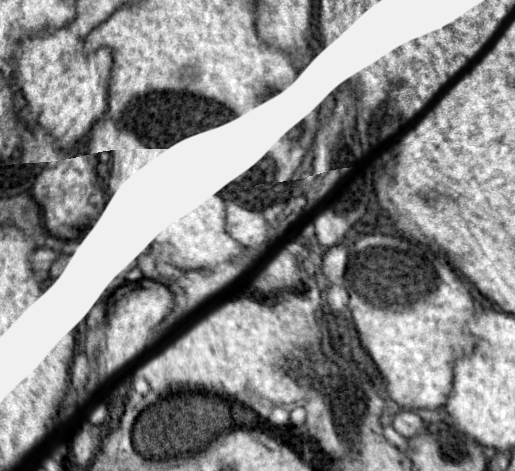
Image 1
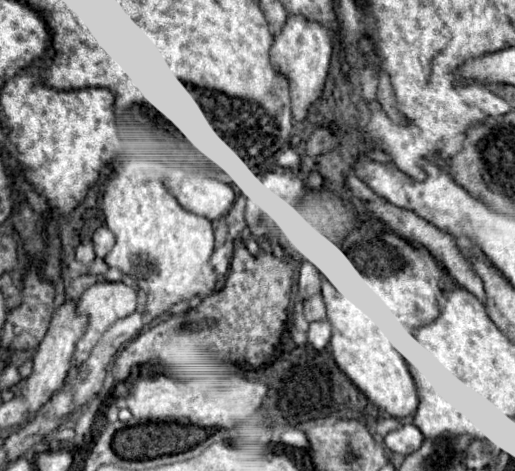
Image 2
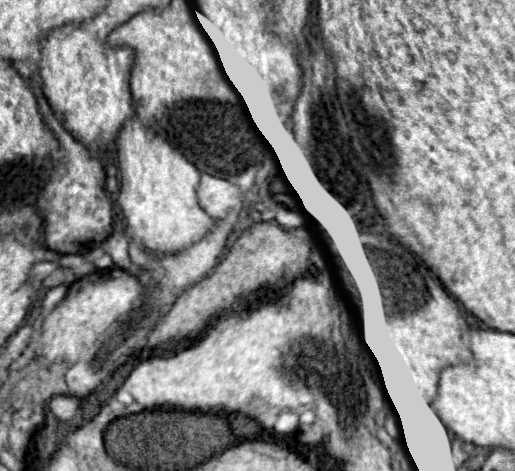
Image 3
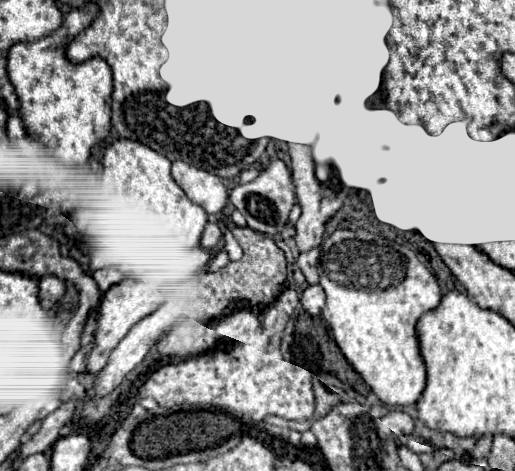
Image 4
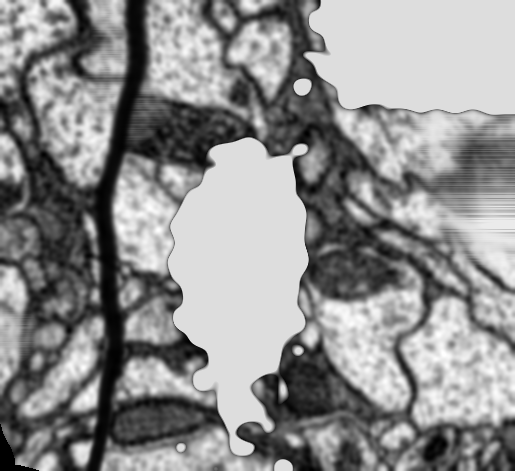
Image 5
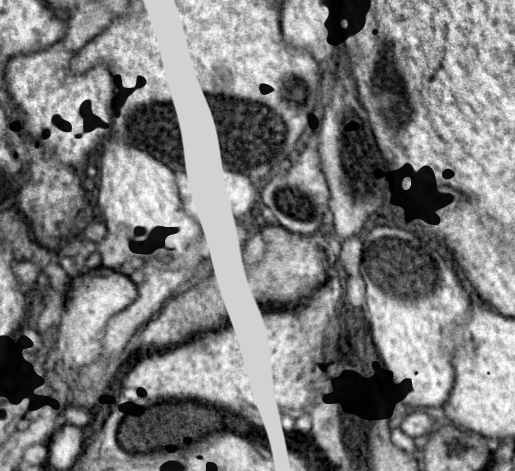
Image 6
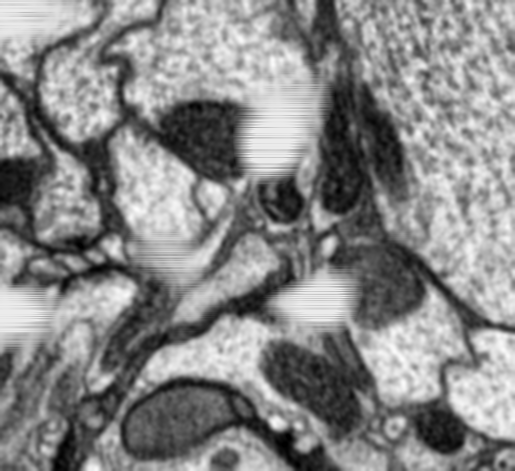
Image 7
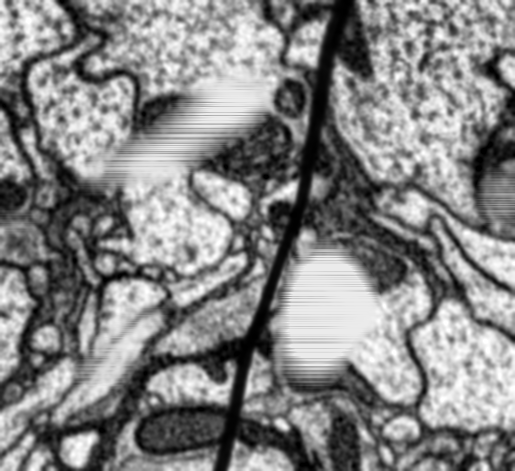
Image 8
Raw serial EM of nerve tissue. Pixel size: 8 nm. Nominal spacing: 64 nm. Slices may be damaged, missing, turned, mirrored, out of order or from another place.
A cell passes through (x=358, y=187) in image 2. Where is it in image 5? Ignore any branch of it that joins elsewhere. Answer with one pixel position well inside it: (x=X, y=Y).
(x=347, y=203)

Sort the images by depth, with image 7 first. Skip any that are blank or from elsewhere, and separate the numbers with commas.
7, 3, 1, 6, 4, 8, 5, 2

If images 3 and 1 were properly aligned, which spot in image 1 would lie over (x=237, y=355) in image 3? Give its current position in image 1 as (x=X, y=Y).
(x=225, y=332)

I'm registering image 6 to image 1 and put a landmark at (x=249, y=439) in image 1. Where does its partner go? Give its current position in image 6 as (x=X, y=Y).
(x=242, y=445)

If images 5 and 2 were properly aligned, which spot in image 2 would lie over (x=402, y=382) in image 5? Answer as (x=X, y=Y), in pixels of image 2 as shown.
(x=410, y=385)

